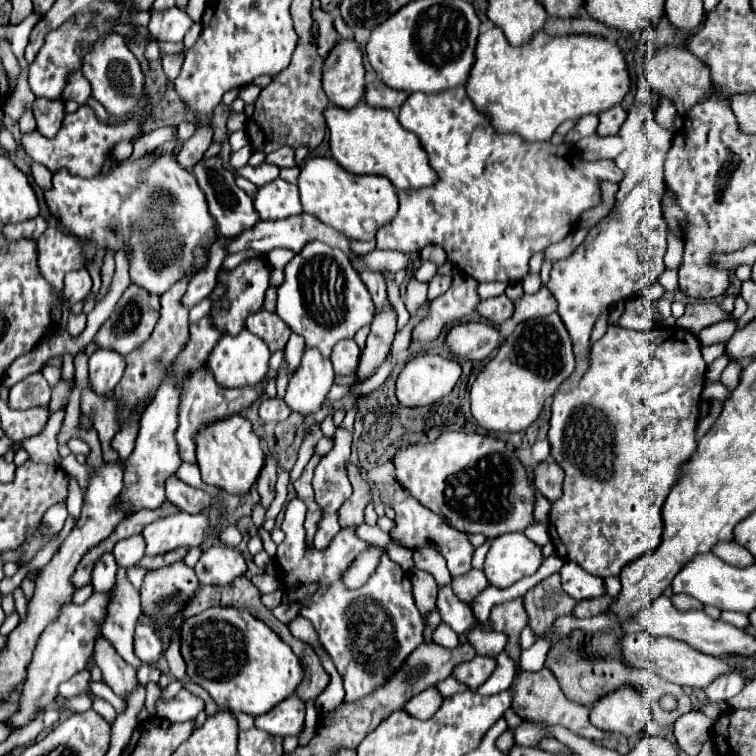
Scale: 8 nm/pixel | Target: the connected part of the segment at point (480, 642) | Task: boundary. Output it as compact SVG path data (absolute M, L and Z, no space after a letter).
M475 627L471 633L469 633L469 643L477 649L477 653L493 653L493 655L499 655L505 645L507 645L507 635L505 633L497 633L497 631L489 631L485 633L479 627Z

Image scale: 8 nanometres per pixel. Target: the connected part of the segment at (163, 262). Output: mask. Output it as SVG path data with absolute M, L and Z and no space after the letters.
M149 151L137 161L125 159L123 163L113 165L107 173L99 173L91 179L69 175L67 171L57 171L53 175L53 187L45 191L45 201L49 207L55 207L55 211L51 213L59 217L61 225L67 231L77 233L79 237L89 237L91 241L95 237L95 245L103 247L107 253L109 251L117 253L121 249L127 249L131 283L143 287L147 293L157 297L161 297L169 287L173 287L183 277L195 275L197 257L193 249L203 247L205 253L209 255L209 249L219 235L217 223L207 211L207 199L203 191L199 191L191 171L183 169L177 163L175 153L165 153L161 157L155 157L155 151Z

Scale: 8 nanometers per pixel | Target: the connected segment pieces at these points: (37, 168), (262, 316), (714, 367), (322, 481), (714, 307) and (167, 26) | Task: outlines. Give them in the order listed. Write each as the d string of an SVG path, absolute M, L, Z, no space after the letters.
M31 163L31 175L33 175L33 181L39 189L49 189L51 187L51 173L47 171L47 167L41 167L39 163Z
M261 309L259 315L251 315L251 319L247 319L245 323L245 329L261 337L271 351L285 349L285 343L289 341L291 335L291 329L279 319L279 315L269 313L265 309Z
M721 355L721 357L717 357L711 365L709 365L709 371L707 371L707 379L711 379L711 381L719 381L719 375L723 373L723 369L727 367L727 355Z
M337 427L335 431L335 445L331 449L331 453L327 453L319 465L315 467L315 475L313 475L313 491L315 491L315 501L321 505L323 509L323 519L319 523L319 531L315 535L315 549L327 549L333 541L333 537L337 535L337 531L341 529L337 523L337 509L343 505L343 501L351 495L351 483L347 479L347 471L345 471L345 463L349 461L349 453L351 453L351 431Z
M701 301L701 303L685 305L685 313L683 313L683 317L677 319L677 325L683 327L685 331L693 331L697 335L701 329L705 329L713 323L719 323L725 317L729 317L729 313L723 311L723 307L719 303Z
M177 7L165 9L165 11L151 11L149 19L149 33L157 37L159 41L181 41L185 33L191 29L193 21L185 11L179 11Z

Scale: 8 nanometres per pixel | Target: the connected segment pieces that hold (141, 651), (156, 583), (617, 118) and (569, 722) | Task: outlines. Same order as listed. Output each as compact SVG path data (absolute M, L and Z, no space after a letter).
M137 627L135 629L135 653L143 663L149 661L157 661L161 657L161 637L157 635L157 631L149 629L149 627Z
M183 561L173 563L171 567L149 571L139 589L143 611L157 623L165 623L197 589L199 581L195 579L195 571Z
M611 107L607 111L603 111L599 115L599 125L597 125L597 135L601 137L607 137L607 135L617 135L619 133L619 127L623 125L625 121L625 111L619 107Z
M541 669L539 673L521 673L519 679L513 681L511 685L513 689L513 711L521 717L521 719L535 719L535 721L543 721L543 723L559 723L563 727L567 727L569 731L573 731L575 735L579 737L585 737L585 739L603 739L603 737L613 737L613 739L619 739L617 735L611 735L611 733L603 733L599 731L597 727L591 725L589 721L589 709L583 707L583 705L577 705L577 703L571 703L561 687L559 687L559 681L555 679L555 675L551 675L549 669Z

